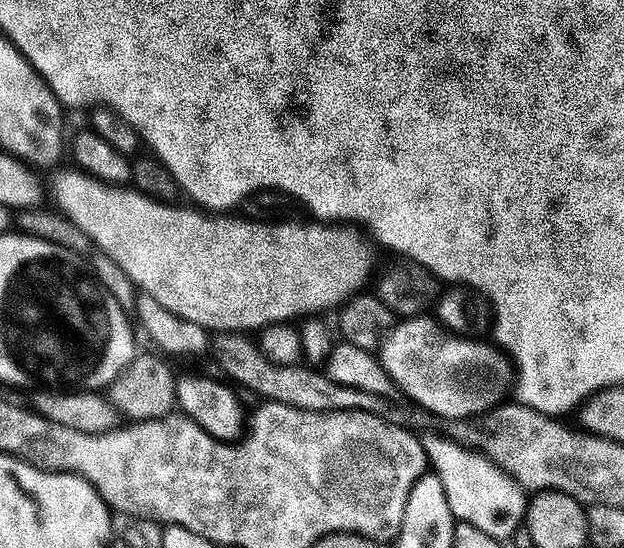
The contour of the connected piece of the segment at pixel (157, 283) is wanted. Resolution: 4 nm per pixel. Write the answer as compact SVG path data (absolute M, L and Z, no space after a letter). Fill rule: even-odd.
M71 168L72 170L60 170L57 169L56 175L52 178L52 194L50 190L50 198L52 196L53 200L56 201L54 204L55 209L62 213L70 219L71 222L76 224L78 228L82 228L82 232L86 232L86 236L92 242L93 247L99 253L105 254L110 260L114 260L114 264L118 264L118 268L122 268L122 272L126 272L126 276L130 276L130 280L135 284L137 291L146 296L152 296L154 300L158 300L158 303L162 304L163 308L168 309L174 314L174 316L181 317L182 320L192 321L194 324L198 324L207 332L259 332L264 329L266 326L272 326L275 322L286 322L291 323L293 320L303 319L305 316L320 316L325 312L323 310L332 310L335 311L337 308L344 305L344 303L349 302L352 298L356 297L357 294L361 293L365 289L364 286L368 281L371 283L374 278L374 273L372 274L372 269L376 266L376 250L377 247L374 245L371 237L363 229L357 228L352 224L325 224L319 220L307 220L308 222L288 222L289 220L281 220L275 224L269 224L259 220L249 220L247 217L239 216L240 218L228 218L227 213L224 212L205 212L200 208L191 208L192 210L183 210L180 207L180 204L169 204L166 202L155 202L153 198L148 198L146 195L141 194L139 190L135 188L129 188L127 185L122 186L110 186L106 182L100 182L96 178L92 178L89 174L84 173L83 170L79 168Z

